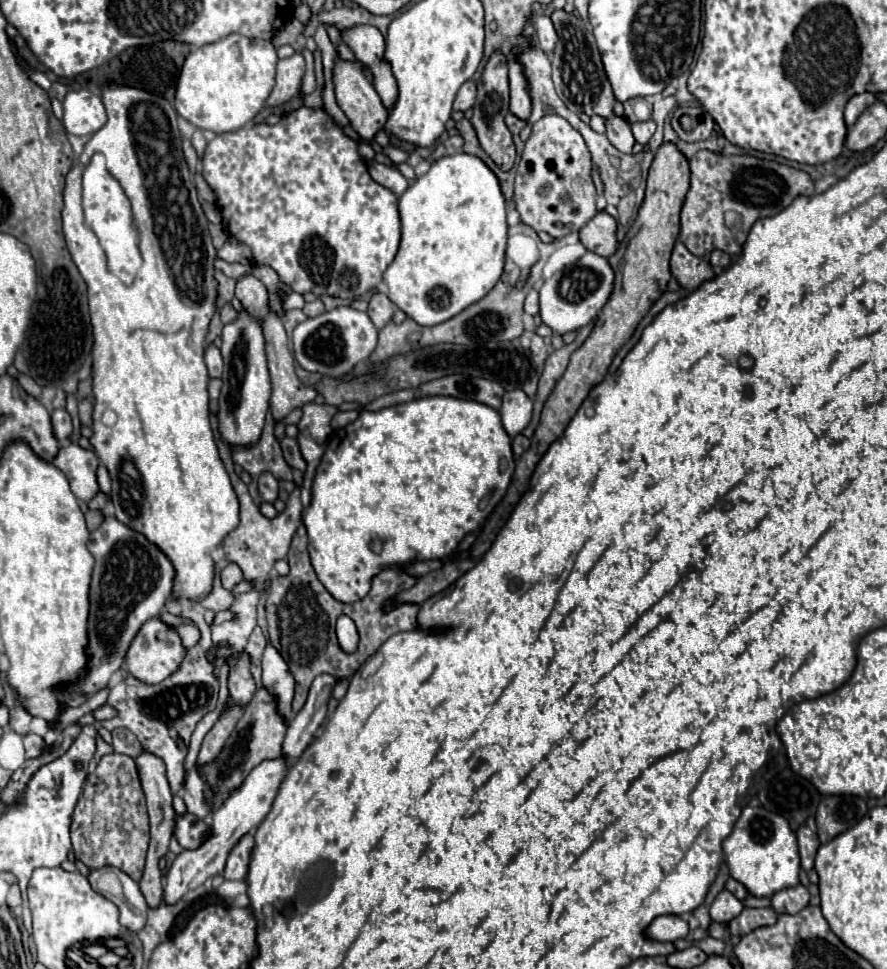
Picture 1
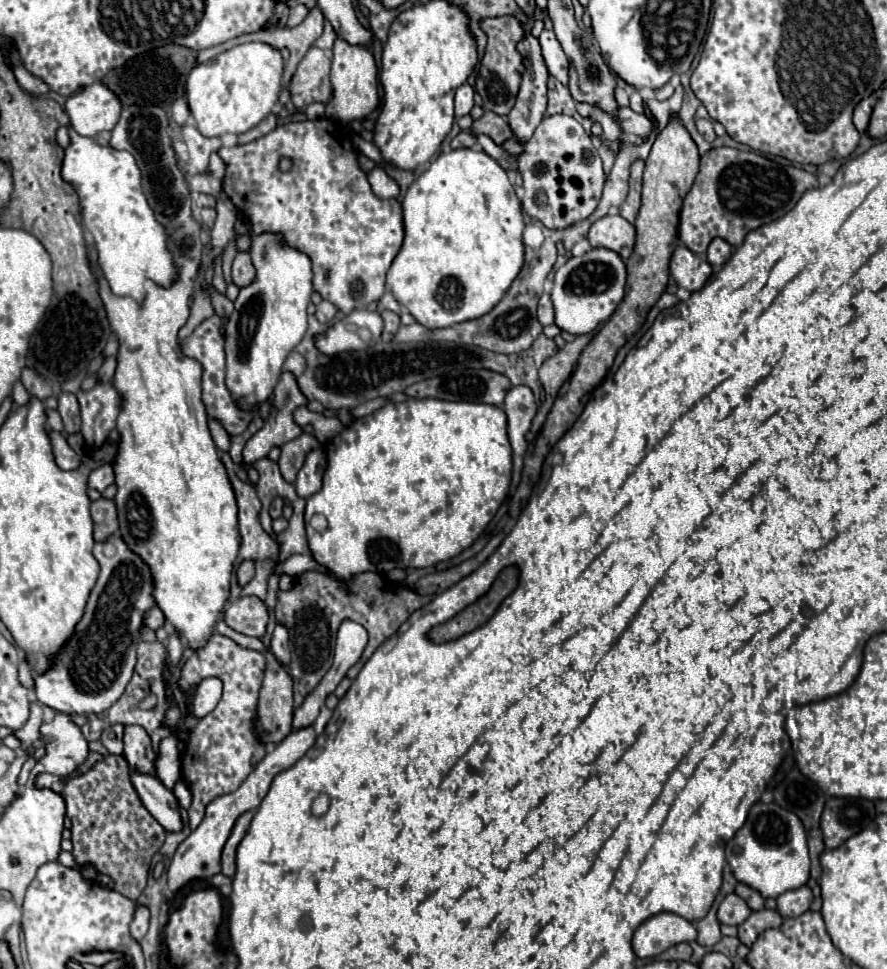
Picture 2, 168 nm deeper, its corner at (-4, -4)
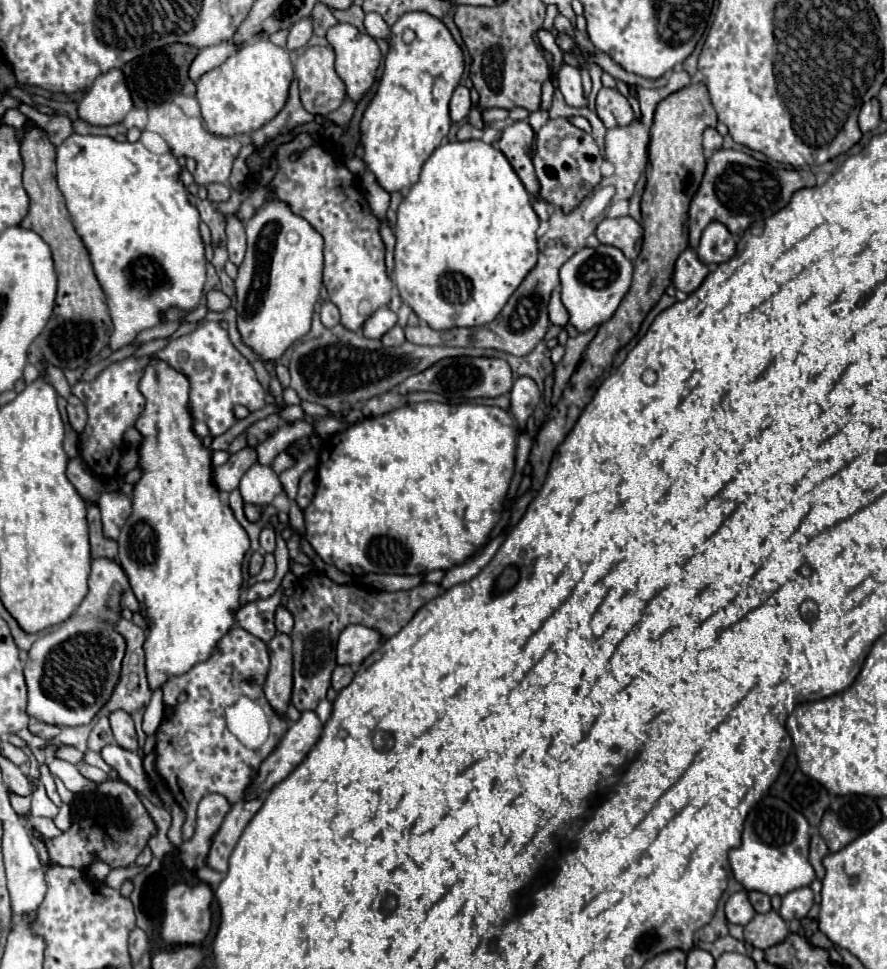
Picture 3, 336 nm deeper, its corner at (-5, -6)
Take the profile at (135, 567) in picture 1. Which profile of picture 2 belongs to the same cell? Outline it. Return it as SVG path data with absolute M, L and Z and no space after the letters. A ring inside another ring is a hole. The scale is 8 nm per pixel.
M121 535L95 543L93 555L101 565L99 579L91 589L85 615L79 621L75 635L59 651L53 667L35 677L37 699L61 713L103 713L125 691L133 667L135 651L141 641L141 627L145 613L155 607L153 603L153 573L145 561L129 551Z

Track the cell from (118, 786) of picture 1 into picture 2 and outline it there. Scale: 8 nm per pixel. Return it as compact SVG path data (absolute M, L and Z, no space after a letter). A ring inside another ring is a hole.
M107 755L105 759L97 761L87 773L77 775L73 779L62 780L60 777L43 774L38 781L44 787L53 789L65 797L67 803L67 817L71 821L71 841L73 841L73 855L77 865L91 865L99 873L109 875L115 883L115 891L125 895L131 901L137 901L141 891L147 885L149 865L153 855L161 849L165 841L165 829L145 811L141 799L137 799L137 791L133 791L133 783L129 783L129 763L123 755Z

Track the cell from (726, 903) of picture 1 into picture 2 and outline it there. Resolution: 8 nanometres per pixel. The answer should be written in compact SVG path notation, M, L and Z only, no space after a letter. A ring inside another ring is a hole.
M731 893L723 899L723 903L719 905L719 911L717 911L717 919L723 923L723 925L741 925L747 917L749 917L751 909L747 907L747 903Z

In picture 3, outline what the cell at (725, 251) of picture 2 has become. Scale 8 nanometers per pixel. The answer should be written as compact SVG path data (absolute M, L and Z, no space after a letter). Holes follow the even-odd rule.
M712 221L702 231L702 237L700 237L700 243L696 249L700 261L706 265L724 263L734 255L734 251L736 251L734 235L720 221Z

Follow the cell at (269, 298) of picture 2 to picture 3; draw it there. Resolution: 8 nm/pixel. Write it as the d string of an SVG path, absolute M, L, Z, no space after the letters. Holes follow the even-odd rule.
M272 199L266 201L252 217L246 221L246 241L248 251L238 267L236 275L236 311L238 311L238 331L242 341L252 347L262 361L276 361L282 353L298 339L310 331L312 313L322 287L322 265L324 265L324 241L322 235L300 215L292 213L290 205Z

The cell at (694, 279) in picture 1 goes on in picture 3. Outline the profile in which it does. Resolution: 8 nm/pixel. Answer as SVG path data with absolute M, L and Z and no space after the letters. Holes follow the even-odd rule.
M686 249L680 253L678 261L676 261L676 271L674 271L674 287L684 291L684 293L692 293L698 289L698 285L704 281L704 277L708 275L708 267L698 259L696 251Z

